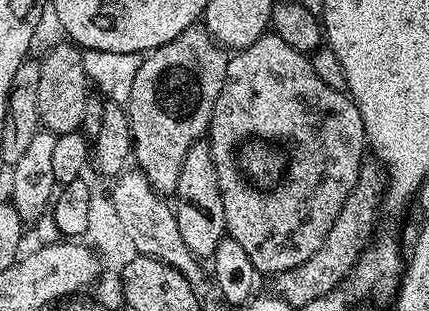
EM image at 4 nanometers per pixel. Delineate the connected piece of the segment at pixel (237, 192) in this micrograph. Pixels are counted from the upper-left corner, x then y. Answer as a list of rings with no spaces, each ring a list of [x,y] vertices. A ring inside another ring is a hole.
[[[272,34],[260,36],[258,40],[251,42],[251,46],[234,51],[229,56],[223,90],[219,90],[213,117],[209,119],[207,143],[215,162],[215,172],[219,174],[219,190],[223,194],[223,214],[228,239],[239,242],[239,246],[243,246],[247,258],[251,258],[251,266],[255,266],[258,274],[265,274],[265,272],[276,274],[283,270],[291,270],[307,262],[307,258],[311,258],[315,250],[325,245],[327,234],[335,218],[339,218],[343,210],[343,202],[347,202],[347,194],[351,194],[359,178],[361,162],[367,156],[363,114],[359,114],[359,106],[353,97],[339,90],[331,90],[331,86],[327,86],[327,82],[323,82],[323,78],[315,74],[313,61],[306,53],[294,50],[292,46],[287,46],[287,42],[283,42],[283,38]]]

